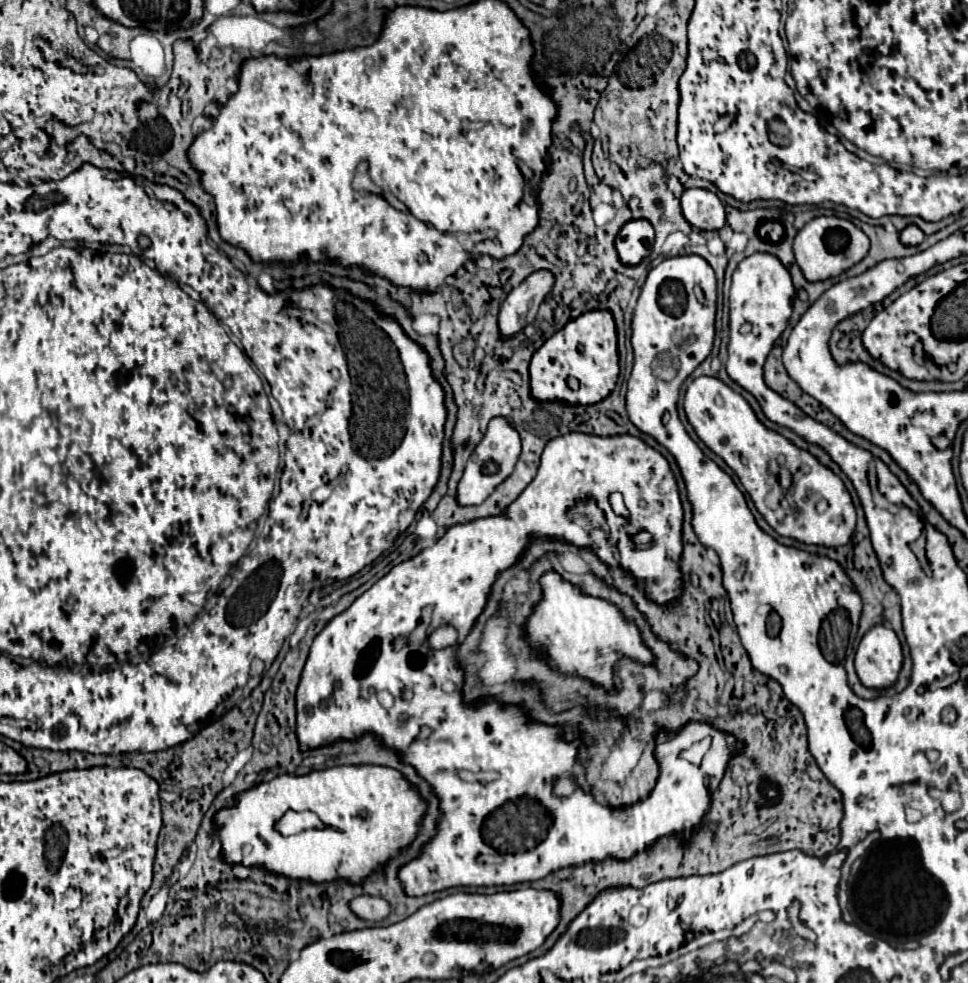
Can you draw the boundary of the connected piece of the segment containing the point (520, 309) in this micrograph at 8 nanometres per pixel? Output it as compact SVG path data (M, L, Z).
M540 269L528 275L518 287L514 287L508 293L498 315L502 337L512 337L514 333L518 333L518 329L534 321L536 311L544 297L552 291L552 285L554 285L552 271Z

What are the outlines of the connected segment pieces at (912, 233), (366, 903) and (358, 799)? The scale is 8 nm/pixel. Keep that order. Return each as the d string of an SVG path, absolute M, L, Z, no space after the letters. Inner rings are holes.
M908 225L902 233L900 233L900 241L904 243L904 245L918 245L918 243L922 243L924 241L924 233L922 233L922 229L918 229L916 225Z
M358 895L348 905L352 913L368 921L382 921L390 913L390 907L386 905L386 901L382 901L382 897L372 897L372 895Z
M340 765L312 771L302 777L282 773L272 781L262 781L240 793L234 807L216 813L214 823L218 825L218 837L222 841L222 857L226 857L226 861L242 861L242 865L250 865L250 861L258 861L258 853L272 853L272 849L278 849L278 841L282 841L284 835L280 835L274 825L290 809L308 809L318 815L326 829L342 833L346 857L354 857L350 869L358 869L354 877L366 877L374 865L382 865L382 861L394 857L416 837L426 803L402 773L390 767Z

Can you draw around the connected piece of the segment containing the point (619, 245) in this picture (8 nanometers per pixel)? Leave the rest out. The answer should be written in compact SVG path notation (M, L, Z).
M646 219L628 221L616 235L616 251L624 265L638 265L654 243L654 229Z

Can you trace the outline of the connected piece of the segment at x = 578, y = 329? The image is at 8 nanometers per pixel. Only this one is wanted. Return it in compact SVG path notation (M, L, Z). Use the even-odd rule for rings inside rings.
M608 309L586 311L568 321L558 333L544 341L532 355L530 389L538 401L566 401L568 405L592 405L610 395L618 379L618 347L616 325ZM568 377L580 379L578 389L568 387Z

